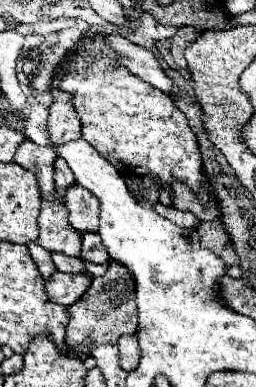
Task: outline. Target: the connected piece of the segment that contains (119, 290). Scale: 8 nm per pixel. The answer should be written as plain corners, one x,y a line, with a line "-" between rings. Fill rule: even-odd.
109,263
109,271
101,277
93,277
85,295
67,307
67,347
79,355
89,355
95,345
117,345
121,335
135,335
137,307
135,307
135,283
117,263

